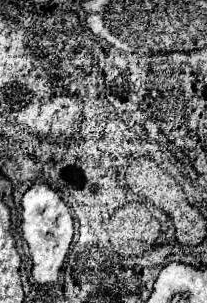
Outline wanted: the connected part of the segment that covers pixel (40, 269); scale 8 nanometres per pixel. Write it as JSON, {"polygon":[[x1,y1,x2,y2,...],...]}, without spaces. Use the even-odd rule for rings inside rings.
{"polygon":[[35,184,23,194,23,238,29,244,31,260,33,260,33,278,41,286,53,284,59,280,65,256,69,252,71,240,73,240,73,218,69,212,69,206,61,200,61,196,47,184]]}

